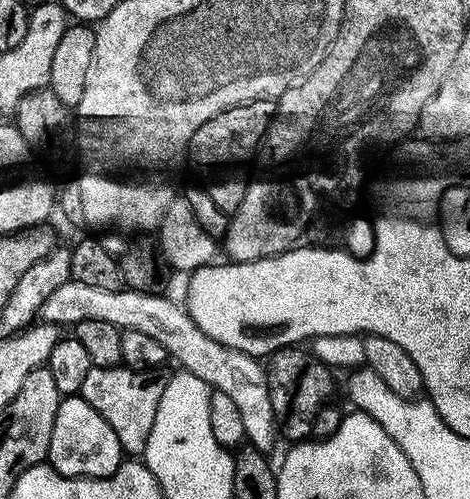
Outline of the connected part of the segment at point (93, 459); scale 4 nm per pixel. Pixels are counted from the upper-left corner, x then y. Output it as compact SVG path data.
M66 396L59 401L56 408L56 424L52 424L52 440L50 441L49 465L57 474L69 478L107 478L122 467L124 451L120 440L116 440L116 432L80 396Z

